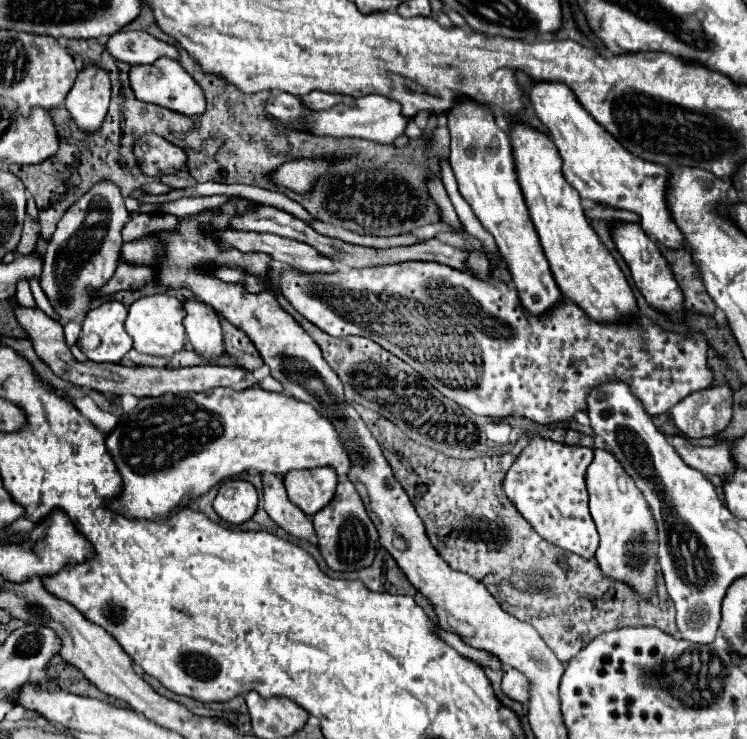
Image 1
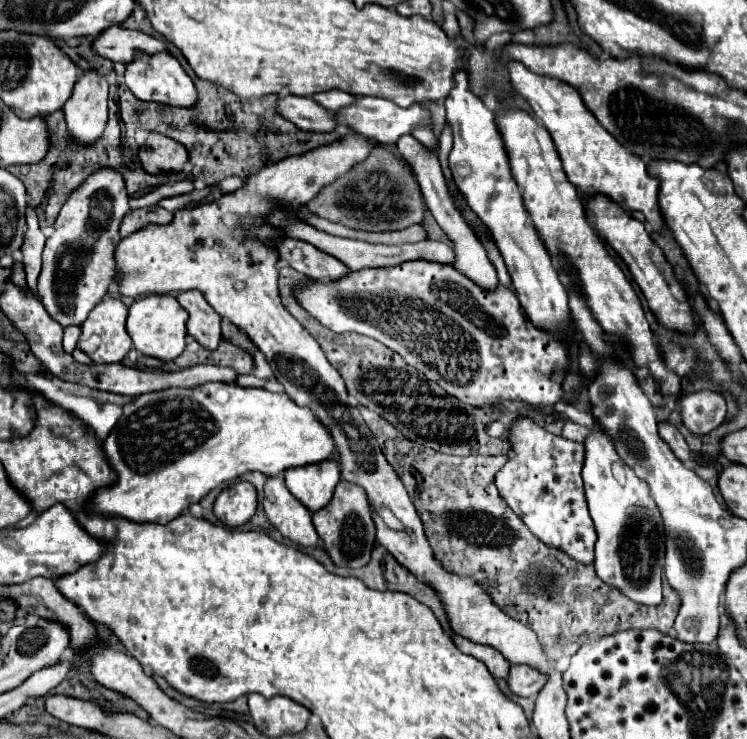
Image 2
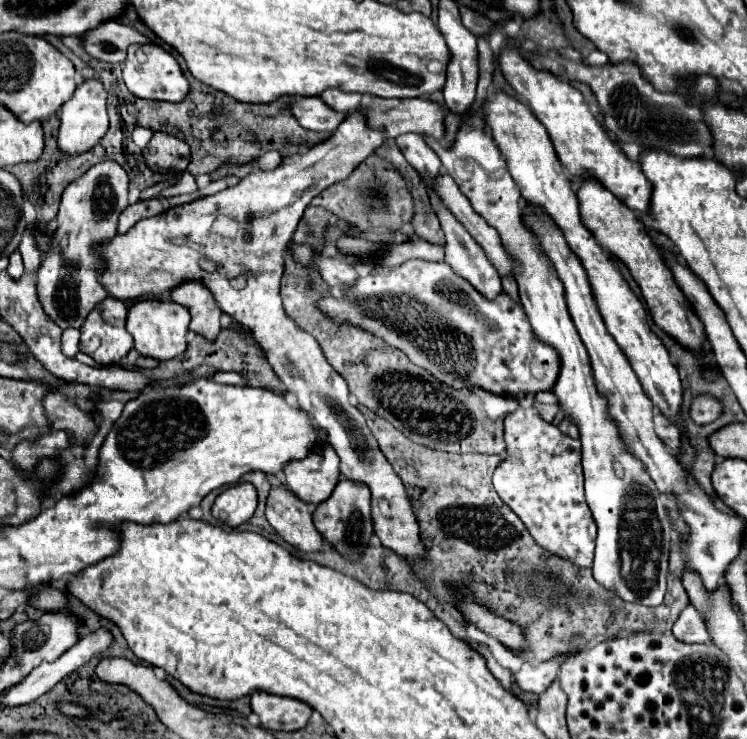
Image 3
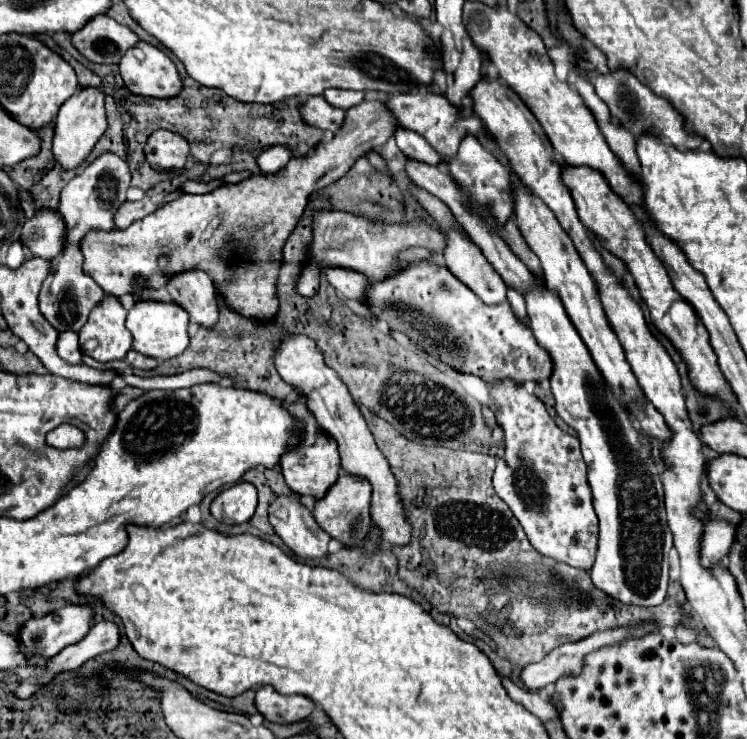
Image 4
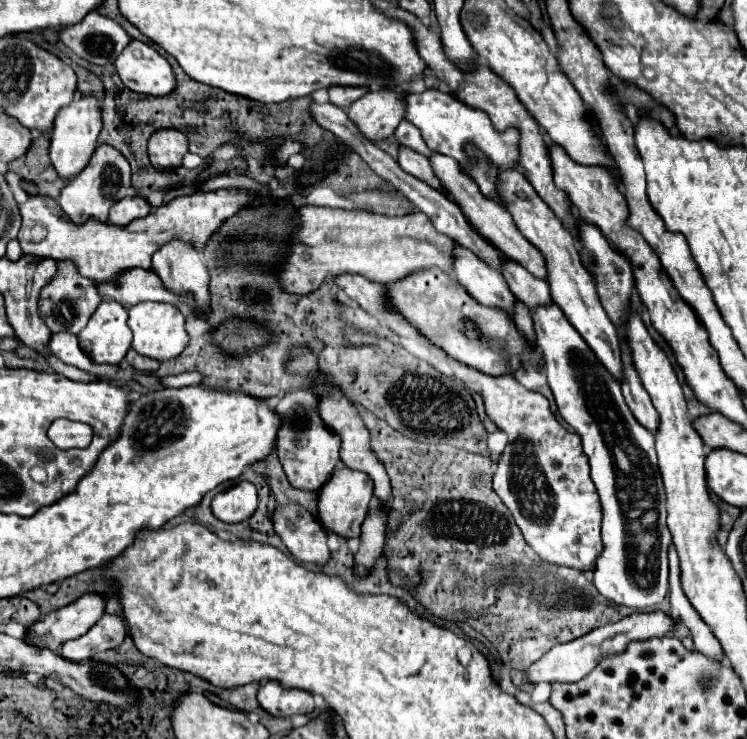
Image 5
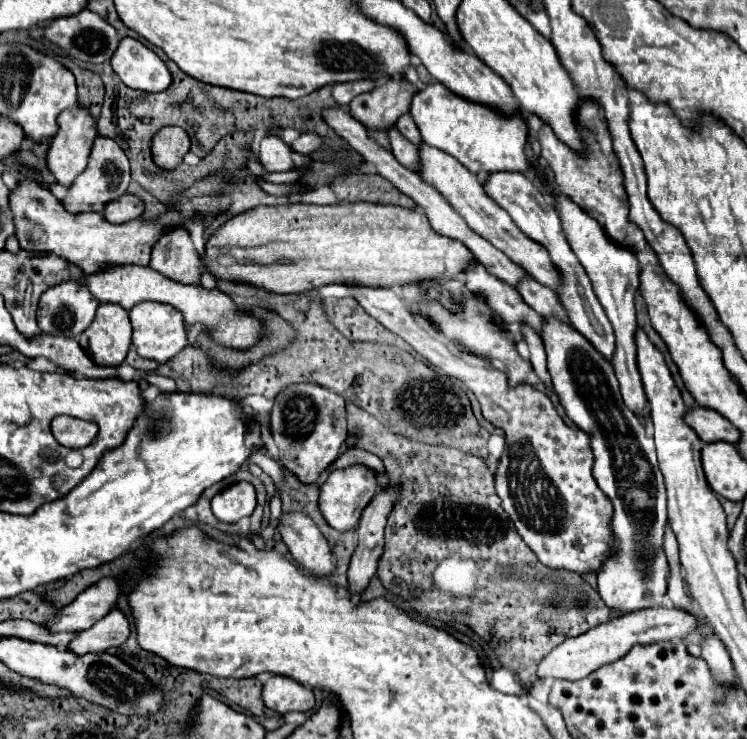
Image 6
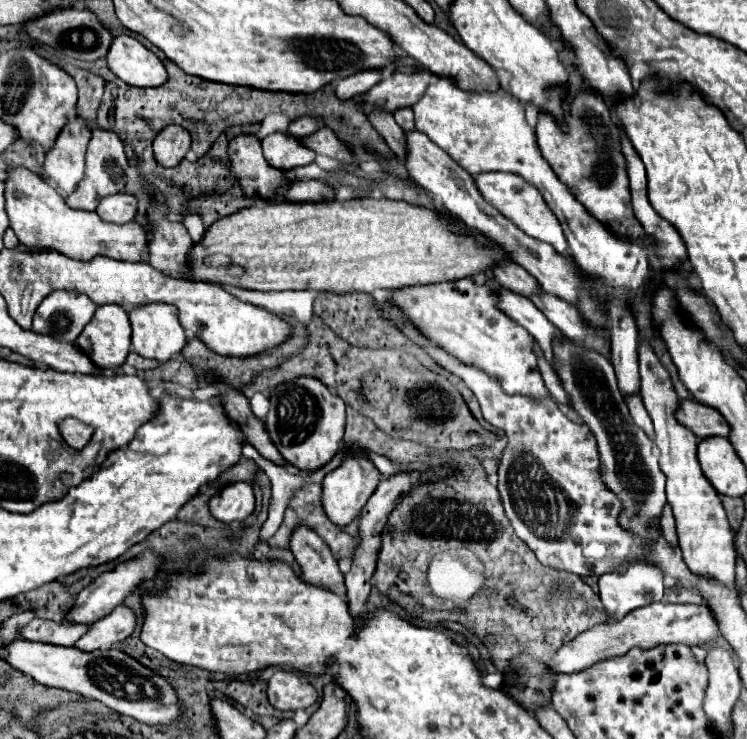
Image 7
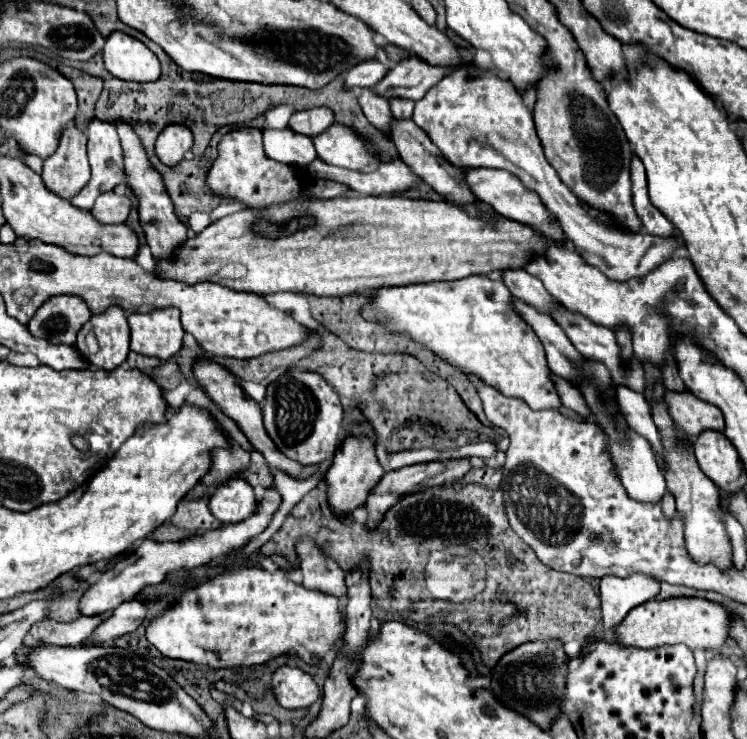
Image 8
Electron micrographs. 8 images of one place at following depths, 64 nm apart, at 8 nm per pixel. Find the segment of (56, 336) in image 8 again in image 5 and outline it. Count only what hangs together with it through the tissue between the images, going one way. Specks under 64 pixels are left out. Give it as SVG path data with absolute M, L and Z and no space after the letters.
M60 260L56 278L48 286L42 288L38 310L40 310L40 316L48 324L52 334L56 334L56 332L80 334L80 330L88 324L88 320L92 318L92 314L94 314L94 310L98 308L100 302L102 302L102 298L96 292L96 284L92 280L80 276L74 262Z

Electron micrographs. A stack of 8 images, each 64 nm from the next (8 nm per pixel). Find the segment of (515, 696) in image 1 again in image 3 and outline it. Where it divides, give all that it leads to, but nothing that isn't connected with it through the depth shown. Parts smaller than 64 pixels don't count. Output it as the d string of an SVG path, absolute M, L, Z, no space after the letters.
M570 654L564 656L554 656L552 660L540 662L540 664L530 664L524 662L522 670L518 674L514 674L516 684L524 690L524 692L532 692L532 694L540 694L548 688L548 684L552 684L552 680L556 680L562 664L566 662Z

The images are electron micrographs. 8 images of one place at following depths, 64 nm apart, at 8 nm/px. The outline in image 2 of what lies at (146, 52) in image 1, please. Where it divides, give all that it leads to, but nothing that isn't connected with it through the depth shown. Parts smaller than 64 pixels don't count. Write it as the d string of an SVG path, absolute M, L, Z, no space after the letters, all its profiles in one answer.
M122 26L106 28L92 40L92 50L98 56L108 58L112 62L122 62L122 64L132 62L136 48L148 54L156 54L166 50L166 44L156 40L154 36L148 36L138 30L128 30Z

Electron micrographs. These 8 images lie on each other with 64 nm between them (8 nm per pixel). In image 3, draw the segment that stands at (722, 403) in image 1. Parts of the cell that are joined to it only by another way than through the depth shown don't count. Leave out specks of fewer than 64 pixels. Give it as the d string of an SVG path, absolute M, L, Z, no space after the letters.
M702 394L702 396L696 396L692 400L692 406L690 406L690 416L696 424L708 424L712 422L714 418L718 418L722 410L722 404L710 396L710 394Z

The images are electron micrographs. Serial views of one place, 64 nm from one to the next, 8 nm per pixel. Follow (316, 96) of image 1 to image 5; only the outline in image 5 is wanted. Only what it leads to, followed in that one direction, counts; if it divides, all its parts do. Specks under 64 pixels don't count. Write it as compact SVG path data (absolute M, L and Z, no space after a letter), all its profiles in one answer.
M332 86L328 88L330 94L330 102L340 106L340 108L348 108L354 100L358 100L360 96L364 96L368 92L368 86L356 86L356 88L348 88L348 86Z

